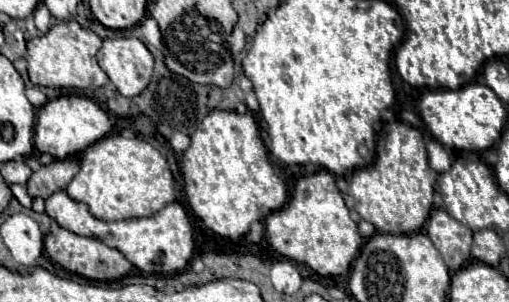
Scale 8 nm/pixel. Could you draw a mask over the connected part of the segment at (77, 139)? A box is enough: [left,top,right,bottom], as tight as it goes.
[33,96,111,158]

